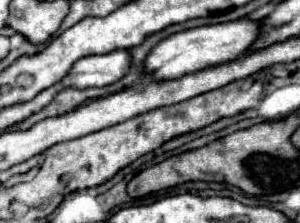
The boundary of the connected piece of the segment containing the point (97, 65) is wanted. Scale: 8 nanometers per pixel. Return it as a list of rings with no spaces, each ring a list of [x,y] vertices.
[[[115,50],[103,56],[85,56],[69,72],[69,82],[73,88],[109,86],[129,74],[131,52]]]

